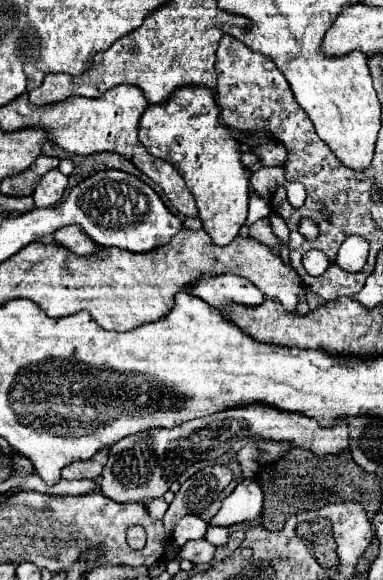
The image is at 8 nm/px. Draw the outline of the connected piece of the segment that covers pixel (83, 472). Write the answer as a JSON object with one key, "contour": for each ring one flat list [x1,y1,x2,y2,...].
{"contour":[[109,447,97,451,91,459,87,461,73,461,71,465,63,467,61,469,61,479,67,479,67,481,73,481,73,479,99,479,101,477,101,471,105,467,109,459]]}

